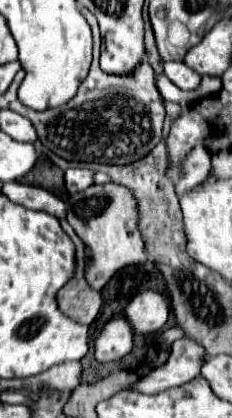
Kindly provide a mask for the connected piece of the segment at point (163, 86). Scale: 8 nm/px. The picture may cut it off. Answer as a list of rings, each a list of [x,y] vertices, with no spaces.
[[[163,73],[155,77],[155,83],[157,83],[157,91],[163,97],[163,101],[175,101],[175,103],[179,103],[183,99],[183,91],[177,89]]]

